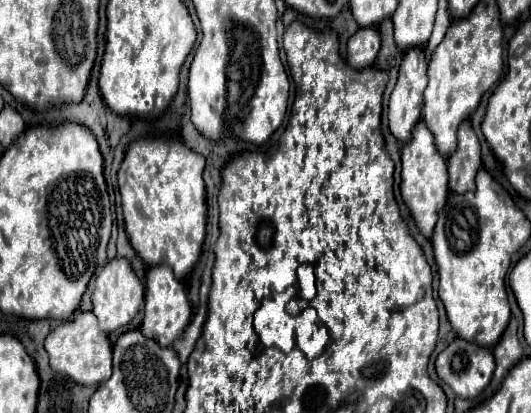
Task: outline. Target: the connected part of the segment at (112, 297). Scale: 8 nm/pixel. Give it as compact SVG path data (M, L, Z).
M114 257L110 263L106 263L106 267L100 269L100 273L96 275L92 303L94 303L92 311L98 317L98 327L104 333L110 333L110 331L126 325L138 313L138 309L144 303L144 285L136 277L132 263L126 257Z

